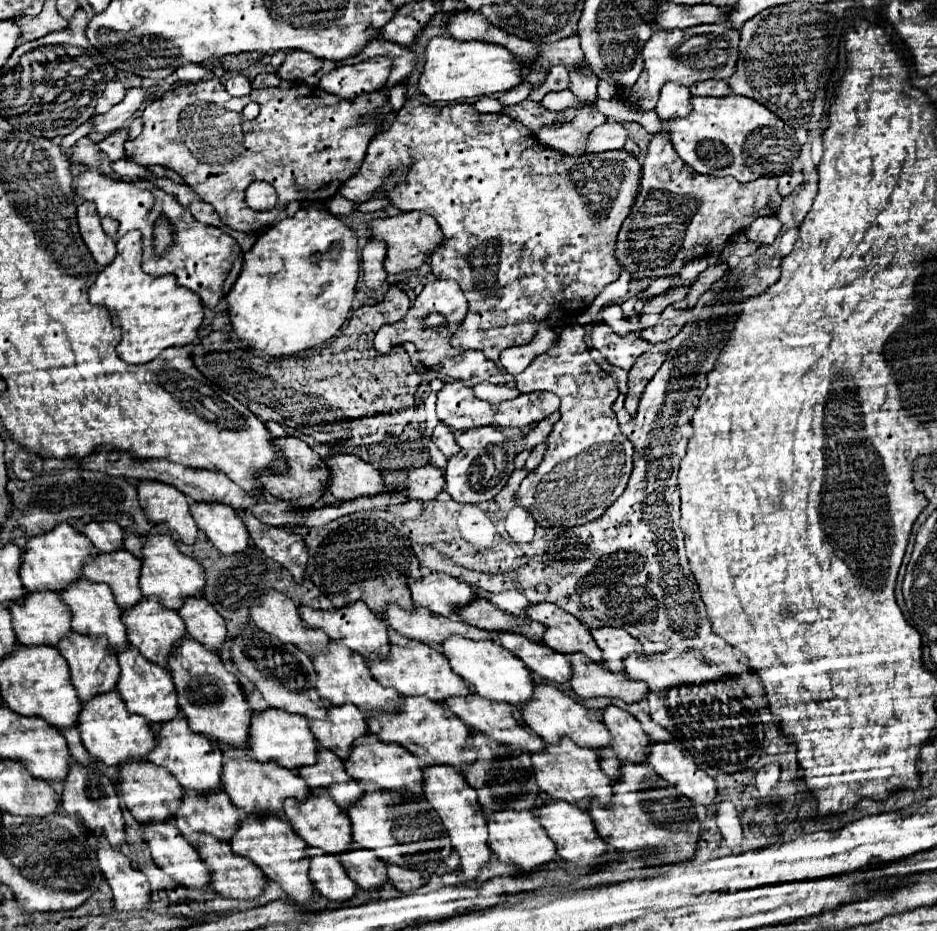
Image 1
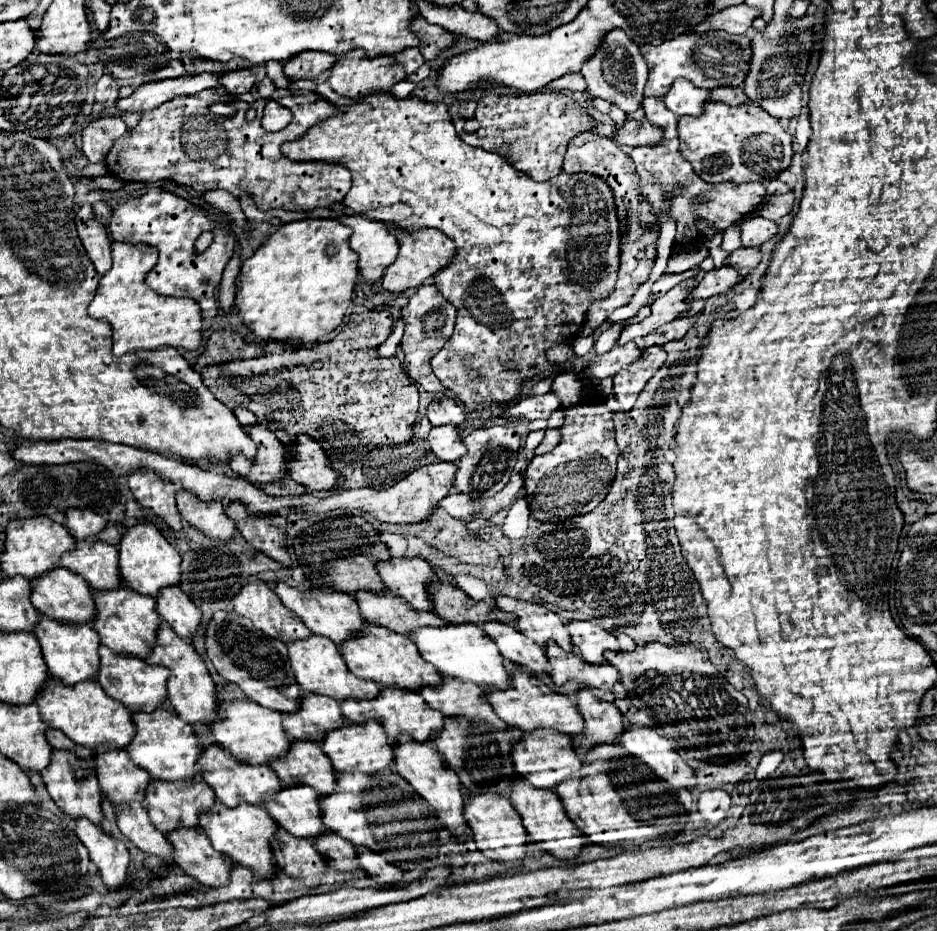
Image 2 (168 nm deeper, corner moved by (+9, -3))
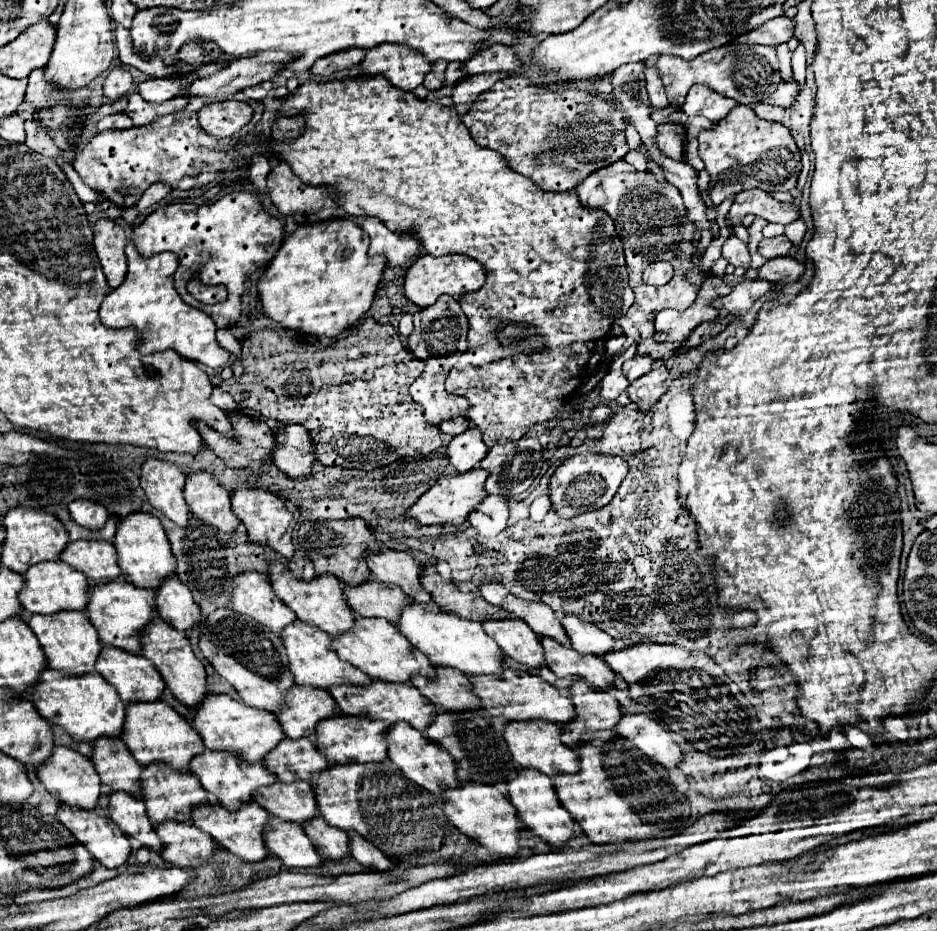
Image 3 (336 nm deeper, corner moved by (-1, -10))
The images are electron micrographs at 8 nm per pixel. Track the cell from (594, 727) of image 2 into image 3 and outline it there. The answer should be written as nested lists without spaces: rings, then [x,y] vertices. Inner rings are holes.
[[[576,682],[570,688],[570,694],[572,704],[578,710],[578,720],[582,720],[590,732],[612,730],[620,722],[622,710],[618,700],[606,700],[604,692],[592,690],[586,682]]]

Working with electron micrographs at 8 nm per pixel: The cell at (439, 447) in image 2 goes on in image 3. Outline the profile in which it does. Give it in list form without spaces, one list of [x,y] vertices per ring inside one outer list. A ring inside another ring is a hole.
[[[470,428],[450,440],[450,444],[446,446],[446,454],[458,472],[468,472],[470,468],[476,468],[488,454],[488,446],[482,442],[480,430]]]

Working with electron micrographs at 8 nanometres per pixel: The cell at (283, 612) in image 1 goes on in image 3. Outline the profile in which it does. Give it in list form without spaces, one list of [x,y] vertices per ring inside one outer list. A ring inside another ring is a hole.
[[[242,572],[236,576],[236,586],[232,590],[232,608],[244,616],[254,618],[274,634],[294,624],[298,618],[282,600],[274,596],[270,582],[258,572]]]

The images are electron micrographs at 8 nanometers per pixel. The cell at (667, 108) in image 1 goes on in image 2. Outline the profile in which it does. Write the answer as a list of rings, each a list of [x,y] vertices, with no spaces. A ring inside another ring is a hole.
[[[676,79],[664,97],[666,107],[682,117],[682,115],[700,115],[704,111],[704,103],[710,101],[710,91],[694,87],[690,81]]]

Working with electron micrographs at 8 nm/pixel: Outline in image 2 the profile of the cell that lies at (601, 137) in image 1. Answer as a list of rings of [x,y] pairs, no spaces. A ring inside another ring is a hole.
[[[648,119],[642,121],[628,121],[622,129],[618,129],[616,141],[620,145],[640,147],[640,145],[658,145],[664,133],[660,133],[658,125],[652,125]]]

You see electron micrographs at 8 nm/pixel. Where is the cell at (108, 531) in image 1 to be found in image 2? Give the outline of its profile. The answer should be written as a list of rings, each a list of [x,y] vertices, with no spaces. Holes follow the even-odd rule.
[[[68,509],[66,513],[66,529],[74,539],[84,539],[90,535],[98,535],[104,529],[106,521],[88,509]]]

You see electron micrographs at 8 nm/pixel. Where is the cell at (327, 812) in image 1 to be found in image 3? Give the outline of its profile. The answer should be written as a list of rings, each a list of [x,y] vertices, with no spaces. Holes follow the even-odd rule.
[[[302,780],[294,784],[276,782],[272,786],[258,788],[258,792],[254,792],[254,800],[272,816],[286,822],[304,824],[318,816],[316,794],[312,786]]]

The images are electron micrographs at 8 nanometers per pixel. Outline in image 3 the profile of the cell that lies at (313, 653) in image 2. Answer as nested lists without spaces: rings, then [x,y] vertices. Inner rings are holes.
[[[296,620],[294,624],[290,624],[286,628],[286,632],[282,632],[282,642],[284,642],[286,652],[288,652],[290,670],[294,670],[296,684],[300,684],[300,686],[328,690],[330,686],[342,686],[342,684],[354,684],[354,686],[370,686],[372,684],[370,676],[366,676],[364,672],[360,672],[352,664],[342,662],[338,658],[338,654],[334,650],[330,650],[332,638],[324,630],[320,630],[312,624]]]

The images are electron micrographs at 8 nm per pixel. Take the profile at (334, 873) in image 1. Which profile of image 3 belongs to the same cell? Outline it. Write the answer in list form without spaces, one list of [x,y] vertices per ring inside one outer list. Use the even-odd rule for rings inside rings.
[[[270,818],[264,832],[266,846],[270,854],[278,856],[288,868],[318,868],[322,858],[306,836],[304,828],[294,822],[284,822],[280,818]]]

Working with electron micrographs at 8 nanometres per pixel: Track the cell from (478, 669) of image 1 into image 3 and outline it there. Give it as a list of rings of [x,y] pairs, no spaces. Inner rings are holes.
[[[412,604],[404,608],[398,630],[414,644],[414,648],[424,652],[434,666],[456,668],[468,676],[500,676],[504,672],[504,654],[496,640],[486,636],[482,622],[468,622],[440,608],[430,610],[422,604]]]

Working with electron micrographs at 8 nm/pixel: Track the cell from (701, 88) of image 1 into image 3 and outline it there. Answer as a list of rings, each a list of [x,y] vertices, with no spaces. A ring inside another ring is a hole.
[[[764,102],[754,104],[752,110],[754,110],[756,116],[760,116],[760,118],[766,118],[766,120],[778,120],[778,122],[782,120],[782,114],[784,114],[782,108],[778,108],[778,106],[770,106],[770,104],[764,104]]]

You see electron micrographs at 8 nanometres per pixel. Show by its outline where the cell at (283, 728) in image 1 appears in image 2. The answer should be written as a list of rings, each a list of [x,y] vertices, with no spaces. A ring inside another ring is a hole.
[[[246,699],[222,701],[218,709],[218,719],[212,721],[210,729],[220,747],[228,749],[238,761],[250,765],[262,765],[276,757],[284,757],[290,747],[290,739],[282,729],[282,713],[264,709],[262,705],[256,705],[254,701],[246,701]]]

